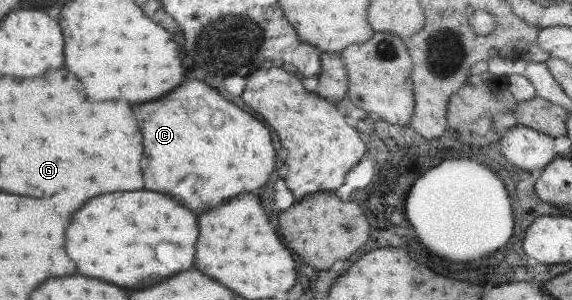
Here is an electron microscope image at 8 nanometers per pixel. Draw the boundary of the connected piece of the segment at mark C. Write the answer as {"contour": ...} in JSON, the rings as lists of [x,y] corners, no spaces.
{"contour":[[[190,80],[156,102],[134,104],[132,114],[142,132],[144,190],[184,200],[182,206],[192,214],[202,214],[236,194],[266,184],[274,170],[274,146],[268,128],[226,102],[204,82]]]}

